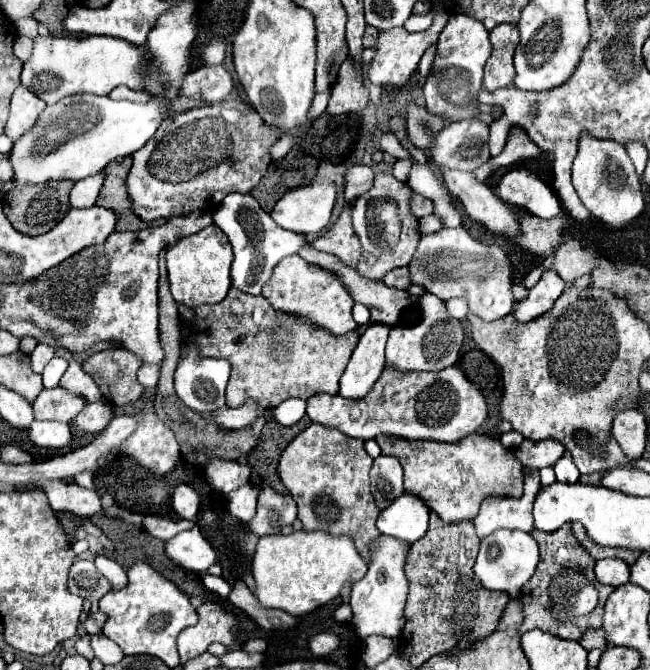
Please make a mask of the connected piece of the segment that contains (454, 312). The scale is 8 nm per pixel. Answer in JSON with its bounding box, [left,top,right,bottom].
[447,298,467,320]

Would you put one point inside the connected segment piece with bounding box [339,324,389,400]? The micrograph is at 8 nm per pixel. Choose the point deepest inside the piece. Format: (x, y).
(368, 360)

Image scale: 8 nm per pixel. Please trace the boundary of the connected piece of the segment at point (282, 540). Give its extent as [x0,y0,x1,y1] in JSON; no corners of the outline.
[253,530,368,616]

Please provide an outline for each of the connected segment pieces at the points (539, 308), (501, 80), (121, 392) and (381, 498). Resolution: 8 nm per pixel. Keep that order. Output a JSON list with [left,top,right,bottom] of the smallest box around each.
[[513,270,565,322],[483,24,519,90],[83,348,143,406],[371,456,405,510]]

